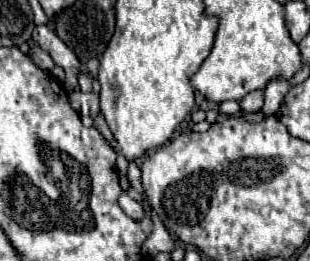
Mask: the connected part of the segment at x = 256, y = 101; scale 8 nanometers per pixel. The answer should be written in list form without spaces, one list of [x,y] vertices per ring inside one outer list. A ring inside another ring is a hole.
[[[255,90],[255,92],[249,92],[241,102],[241,110],[251,114],[251,112],[259,112],[261,106],[263,106],[263,92],[261,90]]]

